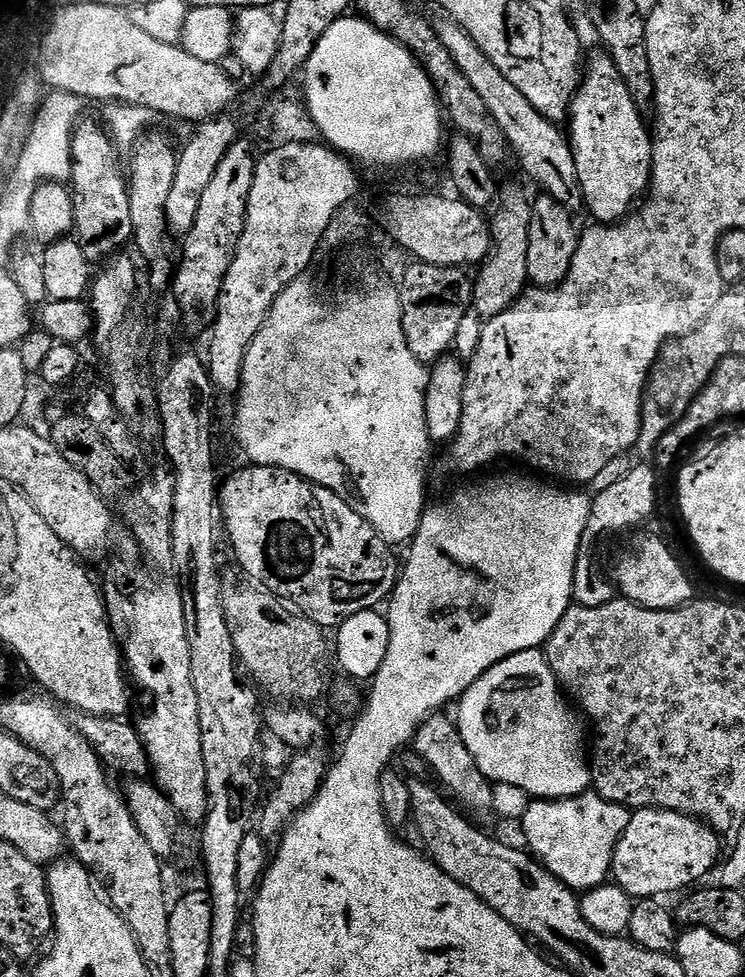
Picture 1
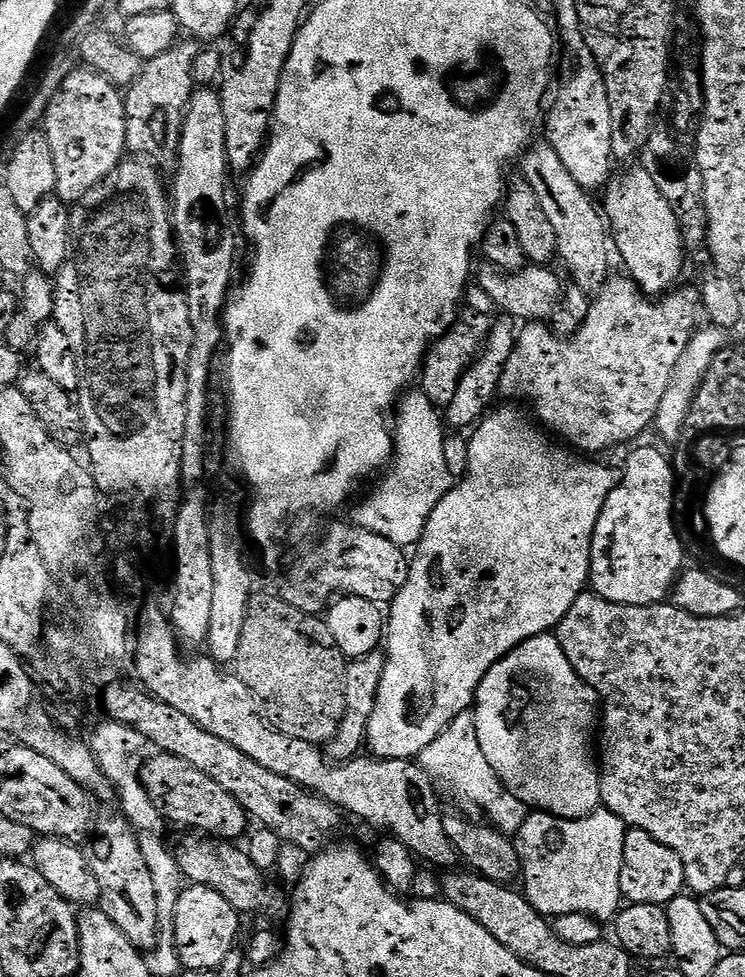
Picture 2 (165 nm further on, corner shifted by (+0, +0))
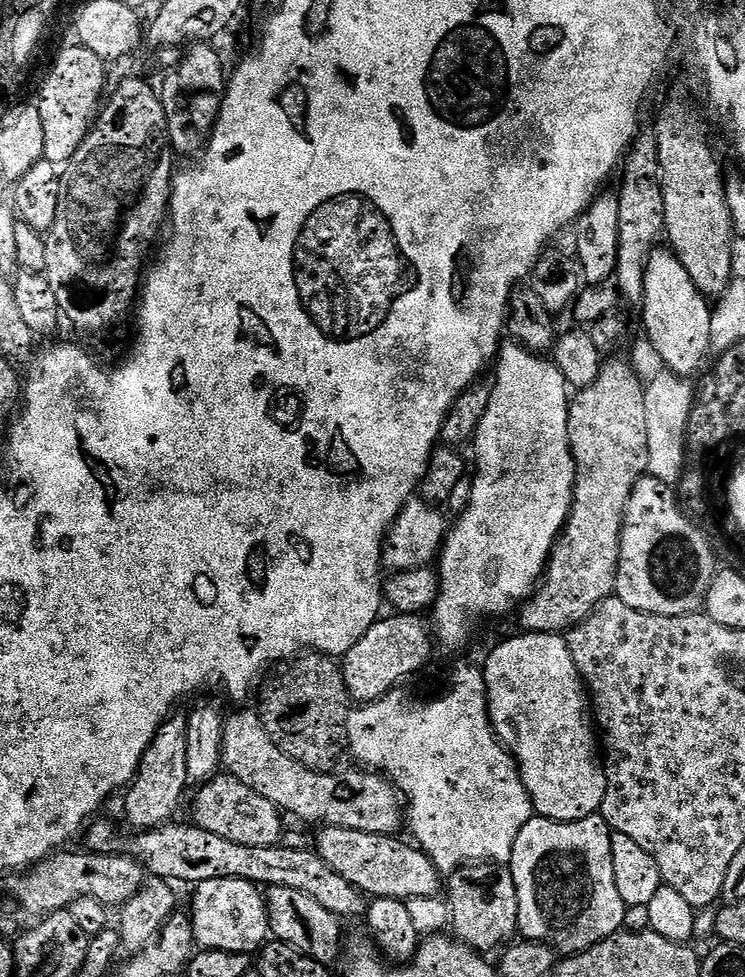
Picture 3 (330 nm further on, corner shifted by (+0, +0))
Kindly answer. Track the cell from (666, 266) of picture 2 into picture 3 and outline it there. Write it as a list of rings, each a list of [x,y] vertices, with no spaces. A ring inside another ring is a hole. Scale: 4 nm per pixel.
[[[667,247],[657,248],[646,266],[642,311],[648,340],[660,355],[664,363],[661,365],[678,376],[692,378],[700,363],[710,355],[713,309],[698,286],[694,286],[694,278],[686,274],[686,266]]]

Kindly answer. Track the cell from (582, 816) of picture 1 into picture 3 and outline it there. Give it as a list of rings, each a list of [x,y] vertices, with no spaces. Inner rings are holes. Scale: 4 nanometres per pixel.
[[[599,814],[566,821],[533,815],[526,826],[522,826],[514,842],[510,867],[518,890],[516,926],[523,939],[548,944],[560,954],[571,954],[586,950],[624,928],[626,905],[622,902],[622,894],[618,894],[618,886],[614,886],[612,833]]]

